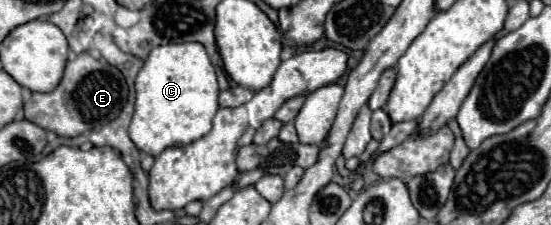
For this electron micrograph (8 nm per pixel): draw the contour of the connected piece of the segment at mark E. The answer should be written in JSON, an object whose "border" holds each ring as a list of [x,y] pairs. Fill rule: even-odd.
{"border":[[[83,52],[67,62],[65,74],[53,92],[33,92],[33,96],[25,102],[25,118],[45,130],[55,132],[57,136],[73,138],[115,120],[125,102],[127,82],[123,74],[103,58],[97,60],[91,54]]]}

